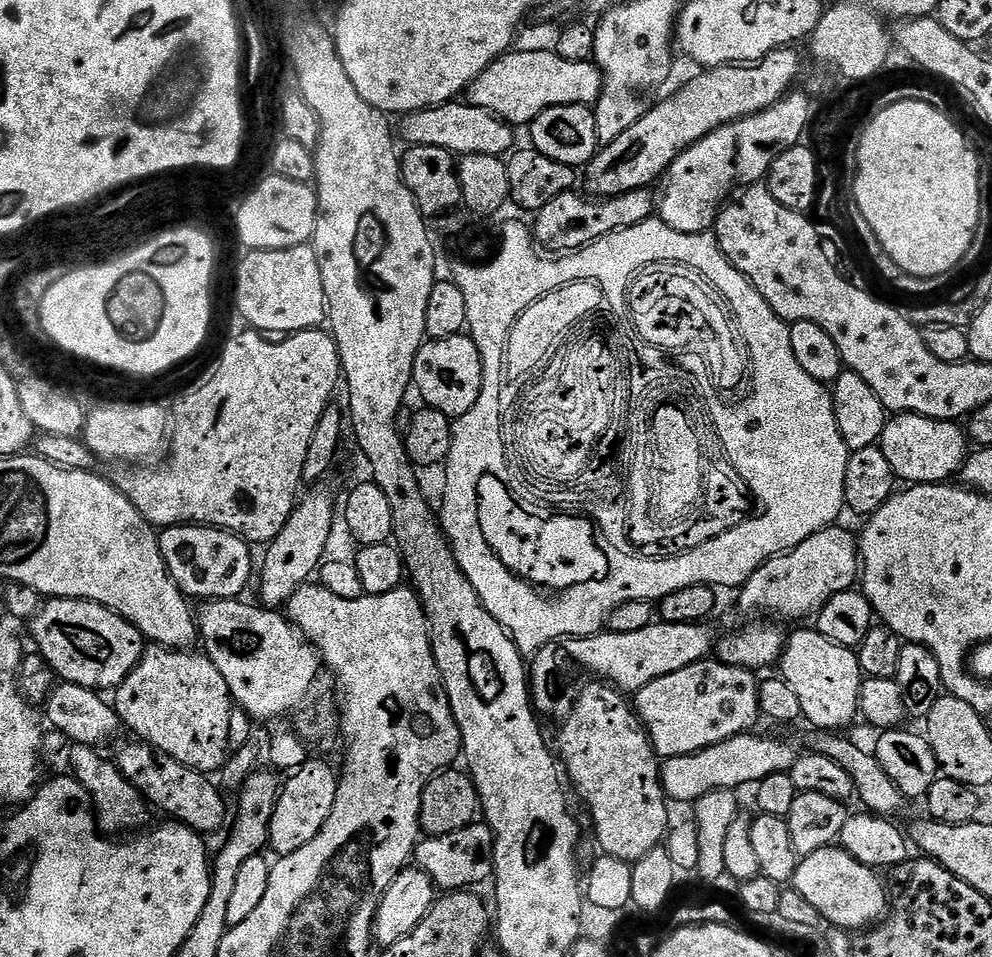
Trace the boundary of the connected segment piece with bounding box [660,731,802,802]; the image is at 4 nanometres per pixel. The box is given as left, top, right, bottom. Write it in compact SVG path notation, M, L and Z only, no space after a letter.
M751 731L731 736L700 752L691 752L685 756L670 756L663 761L660 770L660 782L664 785L664 794L669 801L701 800L708 792L717 792L723 788L740 790L743 784L755 786L762 778L770 774L791 773L794 762L802 752L788 740L775 740L772 736L752 736Z

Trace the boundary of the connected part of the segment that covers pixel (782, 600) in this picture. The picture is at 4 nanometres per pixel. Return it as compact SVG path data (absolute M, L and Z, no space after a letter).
M841 526L823 528L818 534L806 538L797 548L785 552L783 556L772 556L739 589L740 608L744 612L761 612L764 616L777 616L780 620L800 620L819 613L830 598L839 592L847 592L857 583L860 574L860 554L858 540Z

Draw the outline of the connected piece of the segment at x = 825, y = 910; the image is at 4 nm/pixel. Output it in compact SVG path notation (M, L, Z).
M835 844L801 857L790 884L810 906L818 910L825 923L858 932L883 921L889 913L890 896L878 876L875 869L858 862L848 851Z

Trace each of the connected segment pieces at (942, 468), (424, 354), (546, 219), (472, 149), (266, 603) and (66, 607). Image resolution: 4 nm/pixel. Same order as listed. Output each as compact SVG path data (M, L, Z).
M902 412L884 423L878 447L882 454L886 454L886 462L890 462L890 470L894 470L897 481L911 486L951 481L970 455L968 444L969 437L957 421L935 420L913 412Z
M468 334L428 340L414 358L412 384L415 391L416 388L420 391L423 403L427 407L438 410L450 418L466 414L466 410L470 410L474 402L478 402L481 379L480 351Z
M651 187L630 190L626 194L607 198L593 198L588 194L579 196L578 193L579 191L573 190L558 194L558 198L554 198L554 202L546 202L544 209L535 213L534 240L541 249L549 248L549 250L544 250L552 254L574 252L586 244L593 244L606 234L630 226L638 226L638 222L653 219L658 208L658 200Z
M449 102L433 108L423 108L417 112L409 112L398 124L398 132L404 135L408 146L438 146L457 157L470 154L490 154L503 157L513 151L517 143L513 125L499 120L494 114L476 108L467 102Z
M312 492L301 499L293 508L286 526L272 543L267 545L264 565L259 565L260 600L265 608L273 610L287 605L297 589L309 583L317 575L318 569L325 559L324 551L328 548L328 539L332 536L332 496L328 492Z
M49 599L32 617L30 627L32 636L36 639L35 651L44 657L44 661L52 667L53 673L63 682L90 689L119 688L121 682L135 670L146 651L144 635L133 624L123 620L117 612L111 612L106 606L89 600Z

